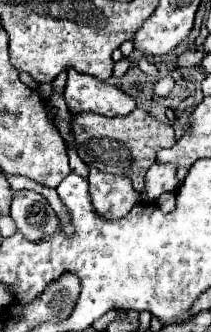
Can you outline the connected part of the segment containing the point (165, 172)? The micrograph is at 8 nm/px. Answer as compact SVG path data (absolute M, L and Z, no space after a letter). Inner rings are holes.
M154 162L146 174L146 190L144 194L148 196L148 202L156 202L160 194L164 192L176 192L180 186L176 178L176 168L174 164L160 164Z

